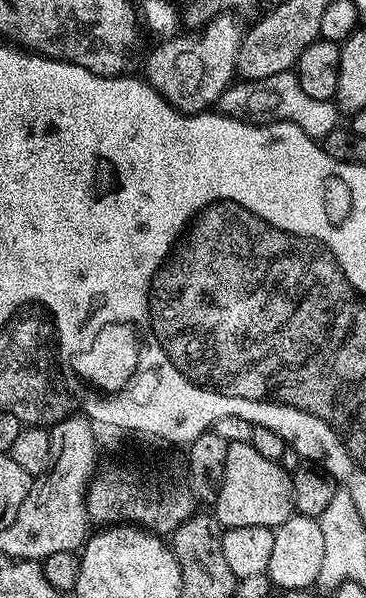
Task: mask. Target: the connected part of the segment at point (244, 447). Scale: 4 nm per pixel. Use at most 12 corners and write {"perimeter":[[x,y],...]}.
{"perimeter":[[228,444],[213,505],[223,527],[276,529],[295,512],[291,472]]}

